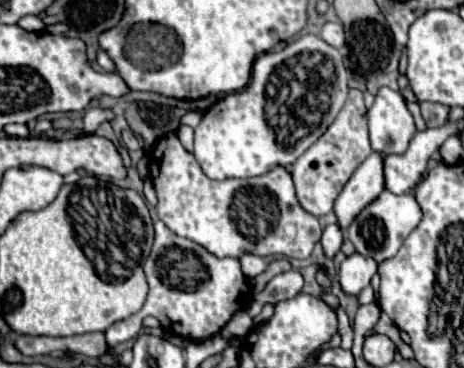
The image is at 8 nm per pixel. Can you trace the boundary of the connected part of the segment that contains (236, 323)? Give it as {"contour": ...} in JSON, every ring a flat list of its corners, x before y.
{"contour":[[241,309,232,316,220,333,228,335,228,337,246,337,246,335,248,335,248,331,252,331,254,328,253,323,250,323,250,321,252,321,252,317,245,309]]}

